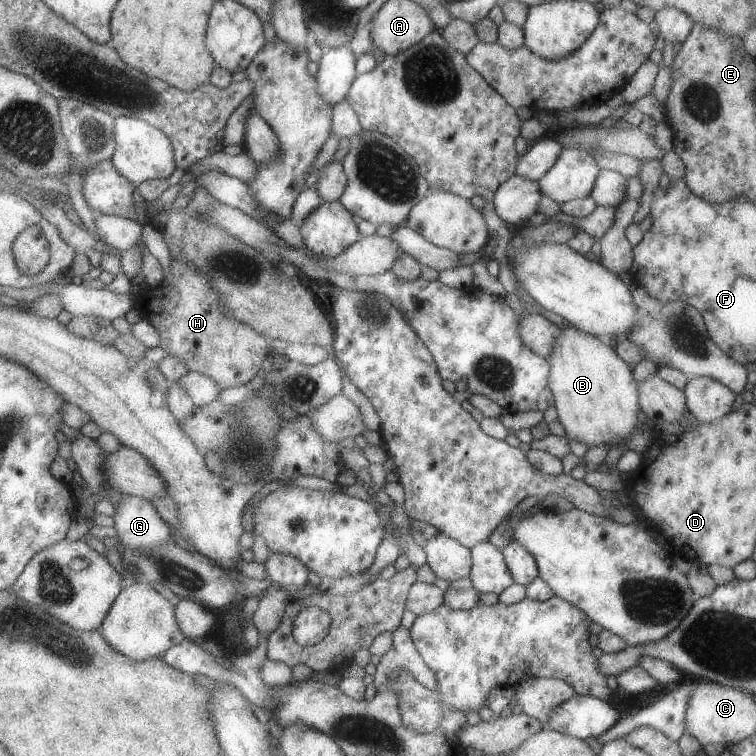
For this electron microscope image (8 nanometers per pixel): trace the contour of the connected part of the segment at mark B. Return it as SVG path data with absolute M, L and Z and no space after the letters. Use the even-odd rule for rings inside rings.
M576 328L562 329L562 332L554 340L549 364L548 384L554 396L559 420L564 426L568 438L574 438L574 440L586 444L586 448L606 444L611 449L623 444L631 451L646 452L652 446L653 440L659 436L659 432L657 430L642 430L643 411L640 408L638 383L633 377L628 363L616 354L607 340L599 339L584 331L576 330Z

